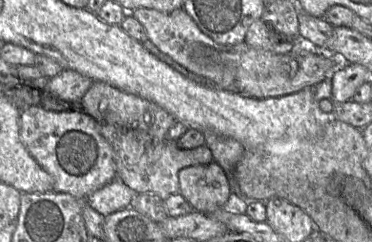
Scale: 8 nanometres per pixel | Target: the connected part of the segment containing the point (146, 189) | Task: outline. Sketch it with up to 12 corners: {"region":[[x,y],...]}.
{"region":[[93,81],[80,102],[136,195],[179,194],[205,144],[168,140],[176,120],[151,101]]}

